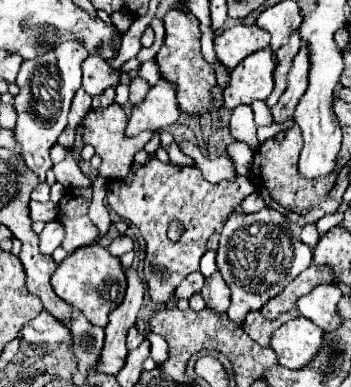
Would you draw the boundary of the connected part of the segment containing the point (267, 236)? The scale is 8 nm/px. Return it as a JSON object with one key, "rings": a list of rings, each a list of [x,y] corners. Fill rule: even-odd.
{"rings":[[[270,208],[254,214],[234,212],[220,232],[216,264],[222,278],[232,288],[228,316],[236,324],[242,324],[250,310],[260,310],[270,298],[280,294],[292,278],[312,264],[312,248],[298,240],[290,222],[282,218],[282,214]]]}

